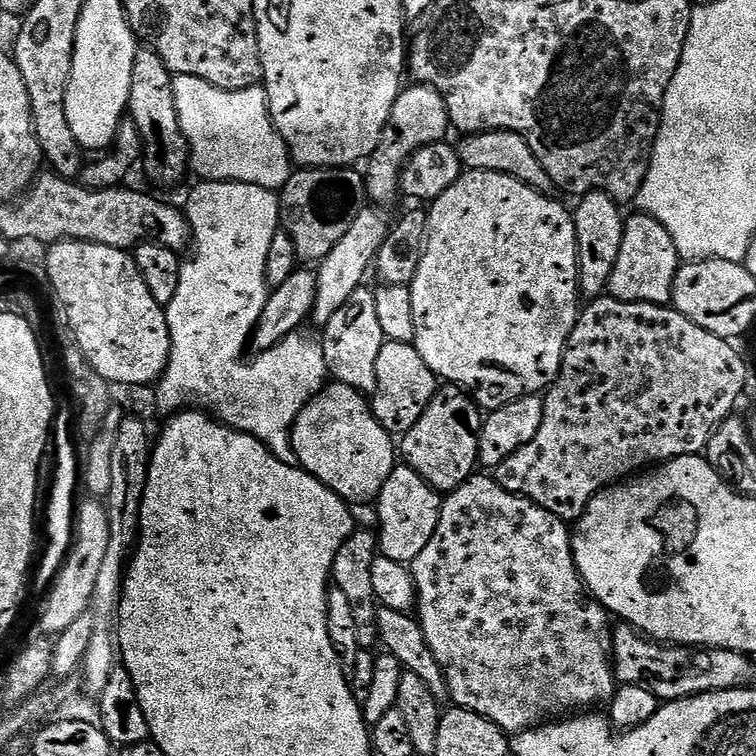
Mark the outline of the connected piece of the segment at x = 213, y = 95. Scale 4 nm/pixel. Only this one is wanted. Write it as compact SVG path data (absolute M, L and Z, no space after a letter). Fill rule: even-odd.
M178 76L173 79L172 89L176 95L176 109L184 137L188 140L190 168L200 175L201 181L229 180L250 186L262 186L266 190L279 193L292 177L294 161L288 155L286 142L278 134L268 109L268 96L263 87L227 92L202 78Z

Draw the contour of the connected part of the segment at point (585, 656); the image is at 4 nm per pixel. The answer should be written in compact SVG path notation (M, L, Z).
M473 474L462 486L458 486L443 497L438 530L434 530L434 538L426 542L422 554L418 554L418 558L412 560L410 567L416 587L415 611L422 626L422 634L426 634L426 643L429 644L430 650L434 650L438 666L442 666L448 694L455 707L474 710L474 714L490 718L490 722L497 724L503 732L519 734L527 728L537 727L553 718L560 718L568 713L576 714L581 710L592 710L595 709L592 708L595 704L604 706L611 701L613 694L616 693L618 681L612 654L606 643L610 616L601 608L600 603L589 597L584 580L578 574L572 553L572 532L569 525L554 514L550 514L550 510L542 510L542 506L530 502L526 497L502 490L502 486L498 486L498 482L491 475Z

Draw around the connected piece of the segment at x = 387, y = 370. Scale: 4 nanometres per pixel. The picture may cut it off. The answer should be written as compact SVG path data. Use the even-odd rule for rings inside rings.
M387 341L382 346L382 351L378 354L376 363L376 388L370 394L370 403L374 418L393 437L403 437L422 418L426 406L436 396L438 391L438 378L422 362L422 354L418 354L415 344L406 342Z

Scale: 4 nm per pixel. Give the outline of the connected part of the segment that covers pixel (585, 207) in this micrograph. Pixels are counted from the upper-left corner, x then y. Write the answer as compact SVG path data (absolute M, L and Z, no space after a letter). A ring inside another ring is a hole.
M587 192L579 197L577 208L574 208L576 221L576 249L578 250L578 274L580 275L580 295L584 298L595 298L607 293L610 274L614 274L614 262L618 262L618 250L622 250L622 234L626 219L621 205L604 192Z

